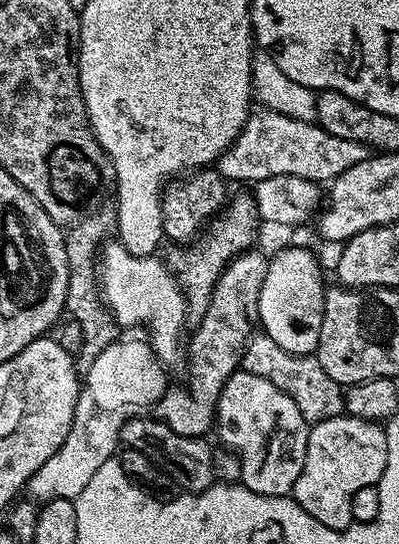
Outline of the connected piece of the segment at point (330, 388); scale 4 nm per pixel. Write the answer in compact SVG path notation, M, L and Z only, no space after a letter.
M263 333L254 334L250 338L245 352L241 355L240 370L255 373L255 377L263 377L271 381L271 385L287 393L287 397L295 401L299 413L303 413L306 423L310 425L344 412L345 393L342 384L327 377L327 372L323 370L323 365L319 365L316 357L287 353L287 349L279 349L279 345L275 345L275 341L271 341L271 337Z

